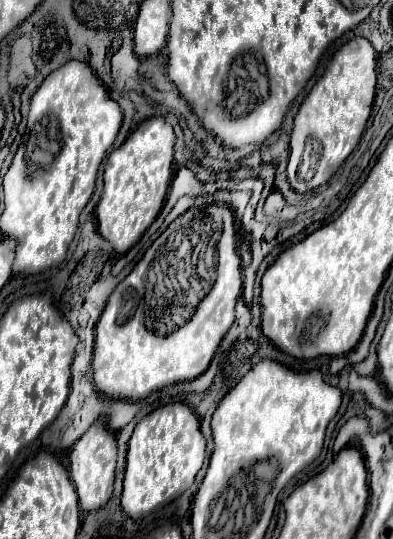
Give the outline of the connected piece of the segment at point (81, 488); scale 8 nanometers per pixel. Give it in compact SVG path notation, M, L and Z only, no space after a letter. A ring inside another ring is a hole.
M99 419L89 431L75 443L71 451L71 479L79 493L79 505L83 511L95 511L107 505L113 495L113 479L115 479L115 463L117 463L117 441L115 435L105 427L105 421Z

